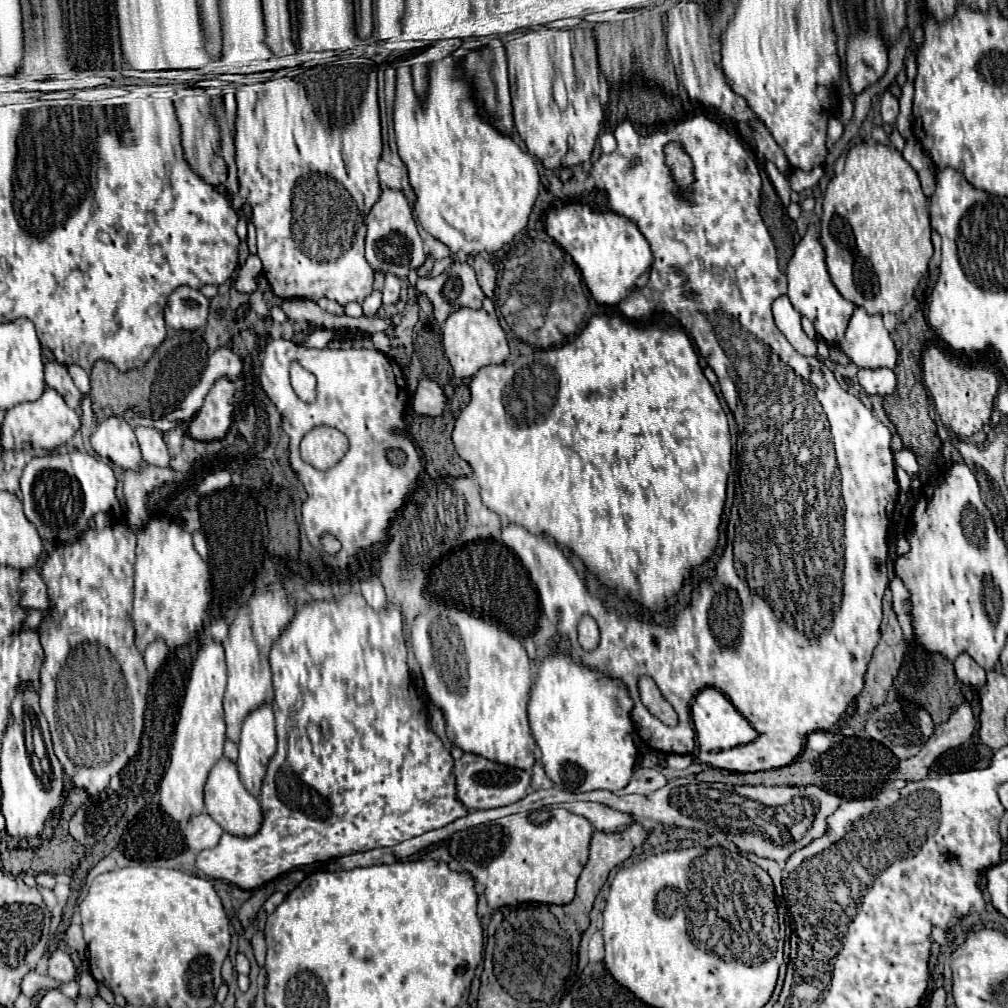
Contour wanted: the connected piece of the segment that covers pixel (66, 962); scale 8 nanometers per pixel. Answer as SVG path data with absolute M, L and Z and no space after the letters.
M56 949L54 955L50 957L50 961L48 961L48 977L52 977L54 981L60 981L60 983L74 981L76 967L74 967L70 955L64 949Z

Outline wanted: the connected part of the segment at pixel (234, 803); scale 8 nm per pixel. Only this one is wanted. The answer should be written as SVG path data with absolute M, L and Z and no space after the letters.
M220 759L206 781L204 789L204 801L206 801L206 813L228 833L234 833L236 837L252 837L258 833L258 825L262 825L262 809L256 797L252 797L246 787L242 785L238 777L238 769L228 759Z

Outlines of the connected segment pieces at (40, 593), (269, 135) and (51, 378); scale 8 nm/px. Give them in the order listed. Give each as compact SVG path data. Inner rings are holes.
M34 569L24 571L20 587L22 587L22 605L24 607L30 607L30 609L48 609L50 607L46 583L40 579L38 571L34 571Z
M338 59L328 65L306 69L304 73L294 77L292 70L296 68L300 67L281 69L266 83L240 85L236 89L238 119L234 139L240 191L234 197L232 205L238 209L242 207L242 203L250 203L252 207L252 223L256 225L258 235L258 257L262 261L264 277L268 279L276 297L300 297L310 301L326 297L342 305L352 301L362 303L372 293L374 271L406 277L410 271L416 271L426 259L422 239L418 235L416 221L404 193L384 189L380 195L376 165L380 161L383 147L378 97L374 89L376 67L370 61L352 63L348 59ZM360 83L362 109L358 109L358 113L354 113L354 121L350 121L350 103L354 105L354 101L360 101Z
M50 361L46 363L46 385L50 389L54 389L70 409L78 409L80 407L80 399L82 395L78 393L78 387L74 385L72 377L68 375L66 367L56 363L56 361Z

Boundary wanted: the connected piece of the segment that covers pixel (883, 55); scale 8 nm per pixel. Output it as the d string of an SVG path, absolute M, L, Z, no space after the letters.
M866 31L850 37L846 47L846 77L854 95L876 83L888 67L888 49L878 33Z

